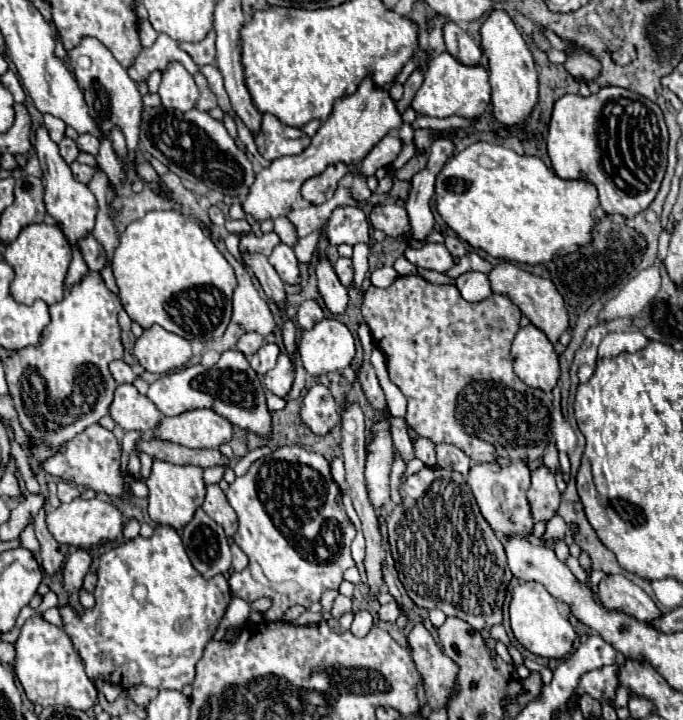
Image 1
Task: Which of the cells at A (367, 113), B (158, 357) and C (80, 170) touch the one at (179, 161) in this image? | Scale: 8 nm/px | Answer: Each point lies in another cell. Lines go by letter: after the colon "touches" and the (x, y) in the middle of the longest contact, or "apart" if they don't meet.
A: touches (250, 186)
B: apart
C: apart

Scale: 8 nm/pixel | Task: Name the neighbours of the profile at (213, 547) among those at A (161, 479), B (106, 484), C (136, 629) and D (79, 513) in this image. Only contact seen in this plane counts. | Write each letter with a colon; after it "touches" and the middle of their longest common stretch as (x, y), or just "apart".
A: touches (191, 518)
B: apart
C: touches (193, 564)
D: apart

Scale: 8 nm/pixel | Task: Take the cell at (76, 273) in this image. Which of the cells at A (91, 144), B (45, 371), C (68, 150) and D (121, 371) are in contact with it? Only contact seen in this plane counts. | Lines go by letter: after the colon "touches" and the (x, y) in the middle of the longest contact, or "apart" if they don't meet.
A: apart
B: touches (78, 281)
C: touches (61, 156)
D: apart

